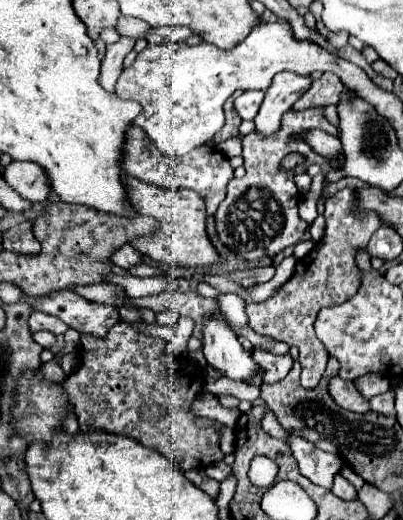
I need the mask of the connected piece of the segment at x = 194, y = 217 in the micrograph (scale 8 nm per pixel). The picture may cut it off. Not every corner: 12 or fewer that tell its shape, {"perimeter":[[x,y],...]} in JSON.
{"perimeter":[[127,177],[131,207],[161,223],[135,245],[171,267],[221,263],[197,193]]}

